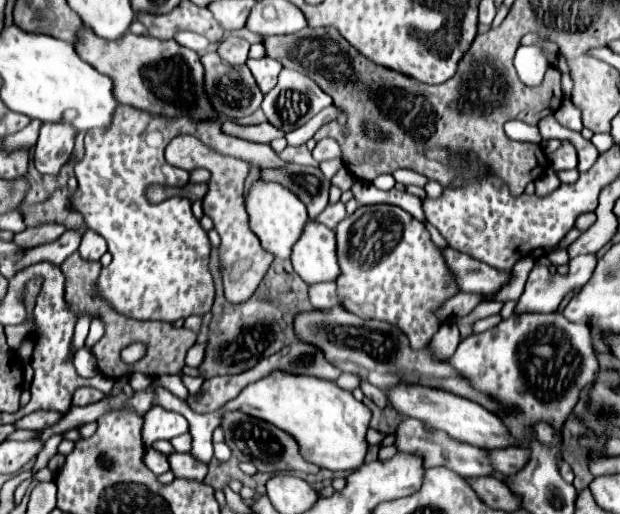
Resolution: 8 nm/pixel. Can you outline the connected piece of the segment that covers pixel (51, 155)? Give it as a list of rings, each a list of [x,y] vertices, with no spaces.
[[[42,125],[34,149],[34,167],[42,175],[58,175],[74,149],[72,125]]]

